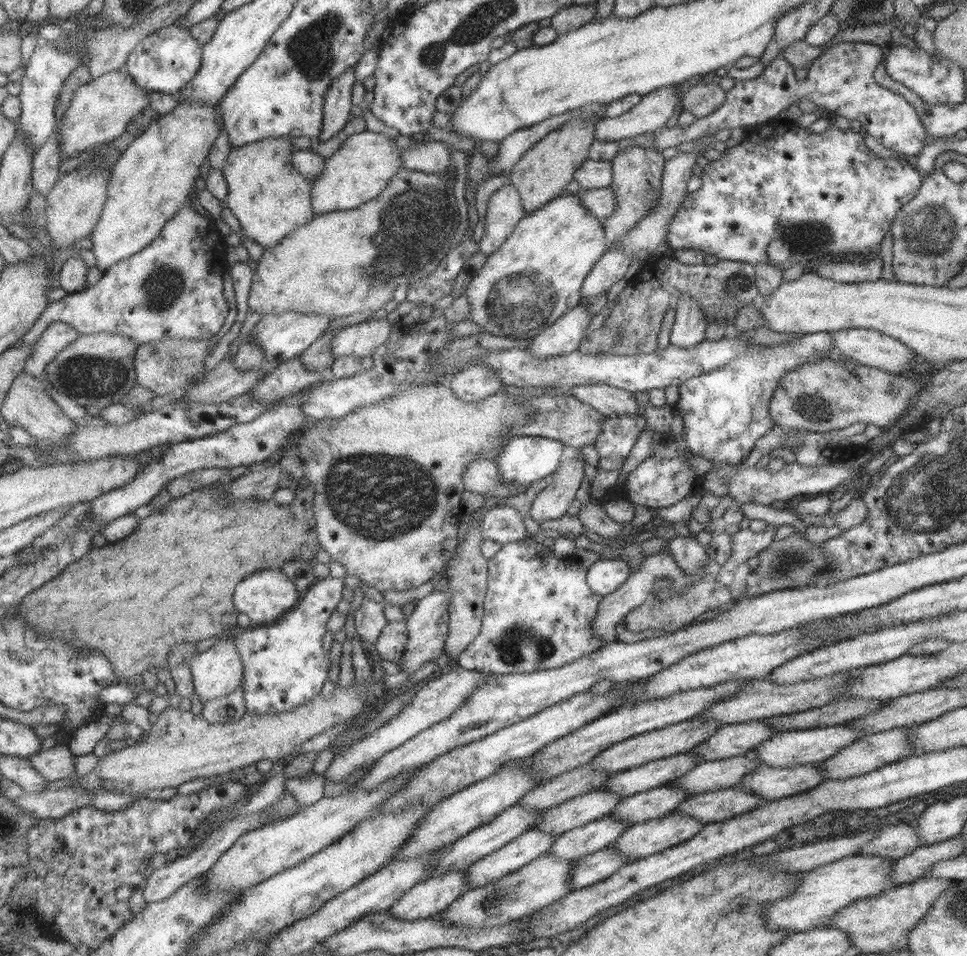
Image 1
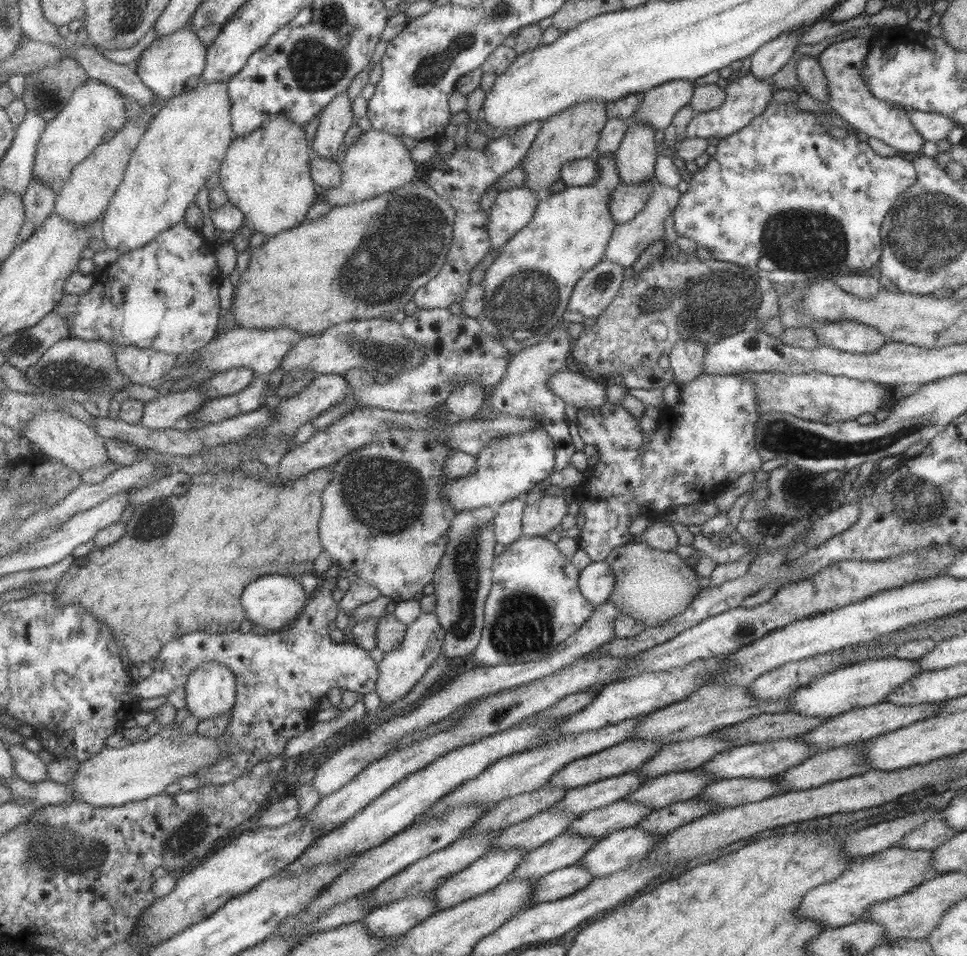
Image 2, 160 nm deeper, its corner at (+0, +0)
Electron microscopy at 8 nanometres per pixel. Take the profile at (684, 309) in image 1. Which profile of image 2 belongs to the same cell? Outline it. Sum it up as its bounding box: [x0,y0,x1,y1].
[669,340,705,389]

